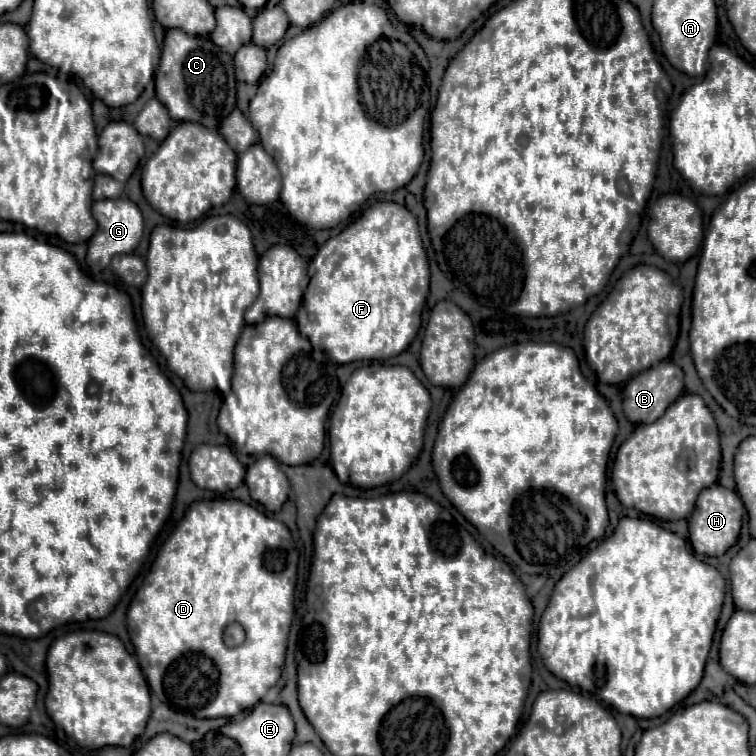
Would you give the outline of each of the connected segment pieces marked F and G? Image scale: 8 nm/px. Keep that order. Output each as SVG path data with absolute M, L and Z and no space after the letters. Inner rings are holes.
M376 201L362 213L360 219L320 247L309 263L308 272L310 285L304 293L304 303L296 313L296 323L298 331L310 339L312 358L317 363L343 365L362 359L388 359L402 353L416 337L426 297L422 297L418 289L402 285L398 277L410 277L410 281L414 281L414 277L430 277L430 269L416 217L406 207L394 201Z
M114 199L114 201L94 201L92 205L92 213L94 219L98 221L98 231L96 235L88 241L88 255L86 255L86 263L90 267L90 271L96 275L100 271L104 271L114 255L122 255L122 253L132 253L140 239L142 239L142 231L144 231L144 221L142 221L142 213L136 207L136 203L132 203L130 199Z

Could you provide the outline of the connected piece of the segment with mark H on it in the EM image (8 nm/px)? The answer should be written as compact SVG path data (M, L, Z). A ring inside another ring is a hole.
M718 483L704 489L698 495L694 513L690 517L690 543L692 543L694 551L698 555L708 555L708 557L724 555L726 549L730 549L740 535L742 515L744 515L744 505L734 489L726 489Z

